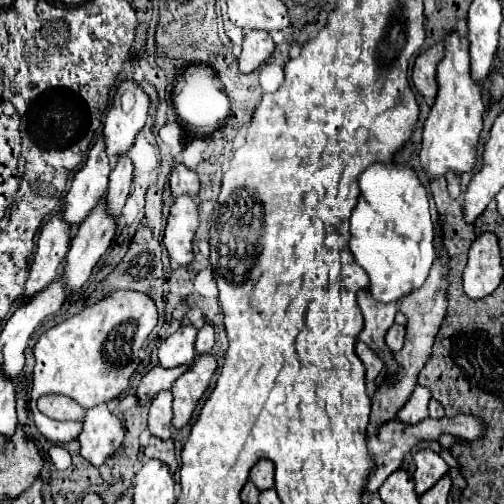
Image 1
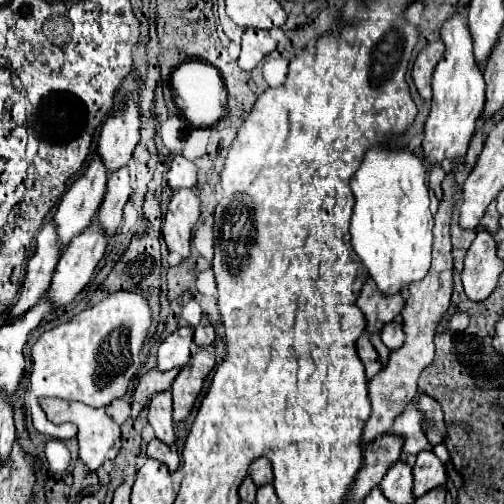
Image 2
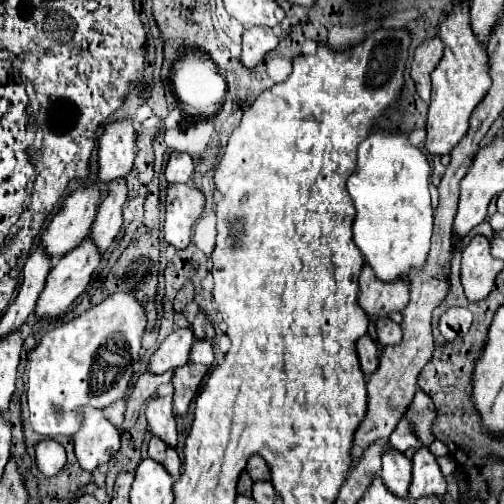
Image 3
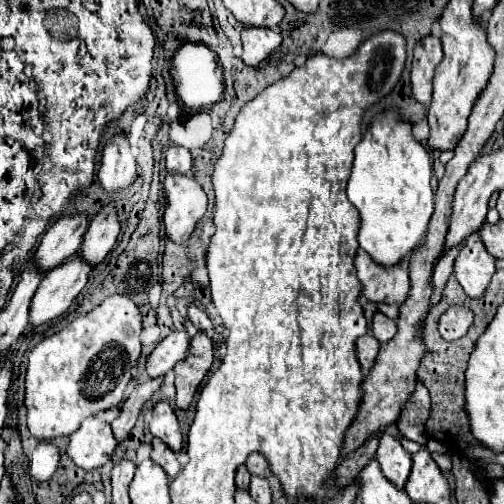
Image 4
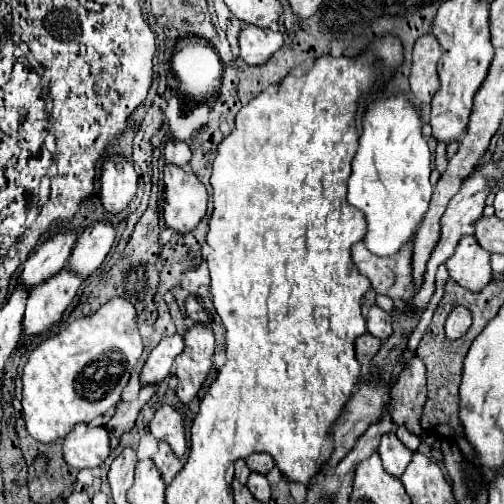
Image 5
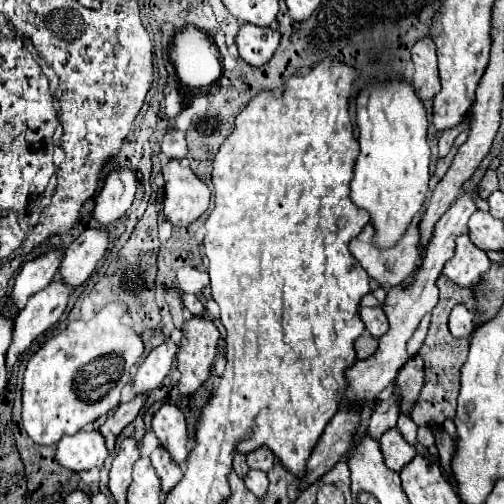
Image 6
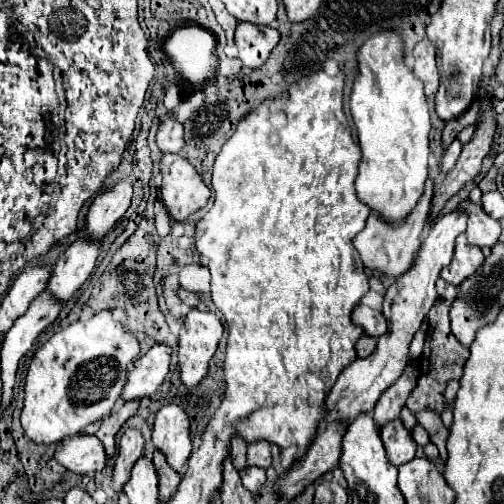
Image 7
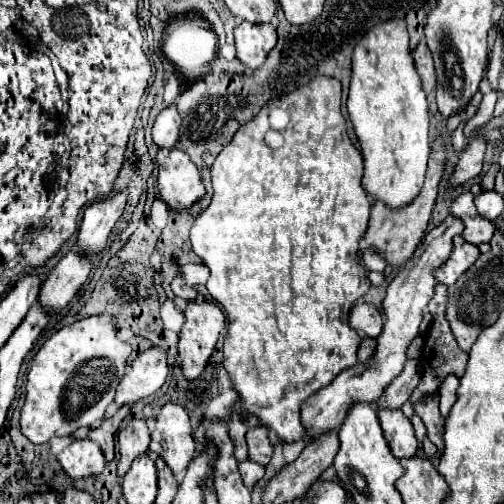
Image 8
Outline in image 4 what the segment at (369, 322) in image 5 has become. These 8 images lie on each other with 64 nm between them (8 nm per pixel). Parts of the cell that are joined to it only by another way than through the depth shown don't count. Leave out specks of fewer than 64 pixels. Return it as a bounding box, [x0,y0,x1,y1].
[372,312,396,344]

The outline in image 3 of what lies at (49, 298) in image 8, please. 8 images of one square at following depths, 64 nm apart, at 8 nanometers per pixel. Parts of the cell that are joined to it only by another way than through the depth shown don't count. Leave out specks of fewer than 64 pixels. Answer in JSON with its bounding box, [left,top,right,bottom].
[88,180,128,254]

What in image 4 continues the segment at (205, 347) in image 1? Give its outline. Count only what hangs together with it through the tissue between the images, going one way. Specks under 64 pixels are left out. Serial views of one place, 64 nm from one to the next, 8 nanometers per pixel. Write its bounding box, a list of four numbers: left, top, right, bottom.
[188,304,212,332]

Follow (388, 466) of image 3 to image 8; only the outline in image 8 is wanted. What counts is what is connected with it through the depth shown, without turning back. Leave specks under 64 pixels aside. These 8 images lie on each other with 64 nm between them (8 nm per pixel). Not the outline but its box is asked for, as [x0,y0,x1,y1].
[376,408,418,458]

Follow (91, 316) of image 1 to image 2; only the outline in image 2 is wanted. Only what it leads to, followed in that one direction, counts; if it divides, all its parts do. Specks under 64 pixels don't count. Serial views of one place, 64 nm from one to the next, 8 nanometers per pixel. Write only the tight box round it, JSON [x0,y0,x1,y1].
[28,292,152,440]

